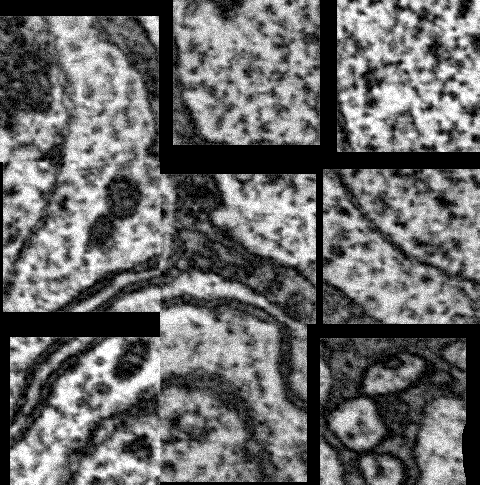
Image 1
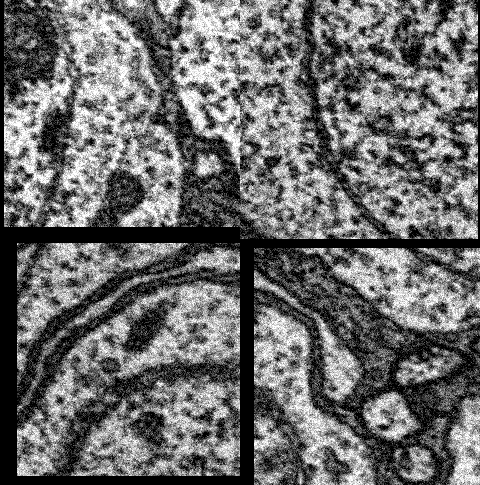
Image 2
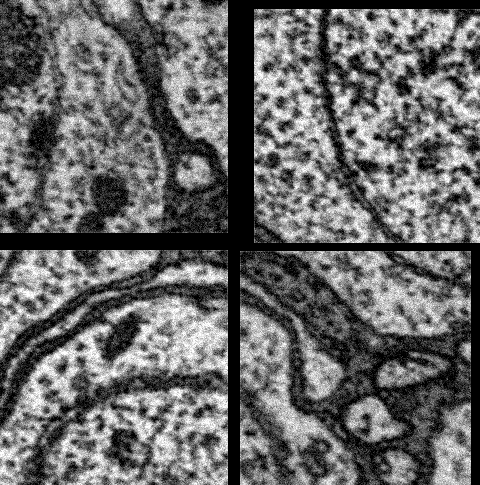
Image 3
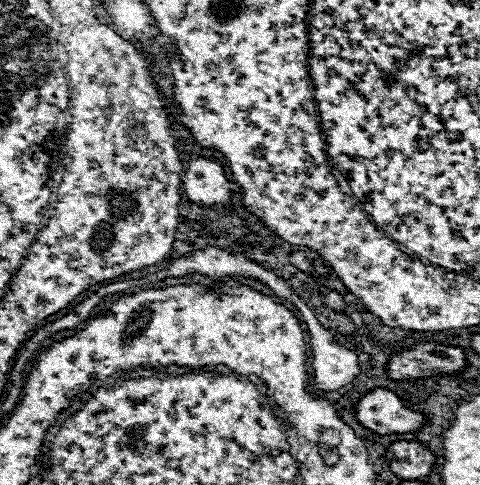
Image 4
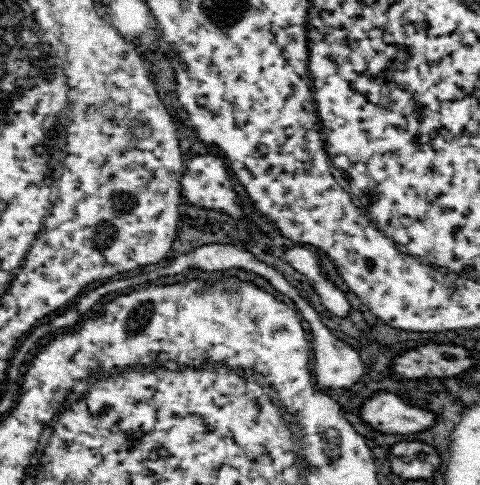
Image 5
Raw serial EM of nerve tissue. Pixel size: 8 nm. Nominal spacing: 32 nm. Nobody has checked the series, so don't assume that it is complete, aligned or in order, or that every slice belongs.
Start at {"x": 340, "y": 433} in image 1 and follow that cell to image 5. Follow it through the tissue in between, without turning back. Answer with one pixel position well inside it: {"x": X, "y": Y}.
{"x": 384, "y": 411}

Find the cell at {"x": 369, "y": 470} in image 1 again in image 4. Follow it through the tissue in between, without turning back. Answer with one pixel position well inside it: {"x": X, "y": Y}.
{"x": 410, "y": 461}

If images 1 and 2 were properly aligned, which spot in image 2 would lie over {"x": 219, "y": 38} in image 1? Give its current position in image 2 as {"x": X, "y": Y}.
{"x": 210, "y": 39}

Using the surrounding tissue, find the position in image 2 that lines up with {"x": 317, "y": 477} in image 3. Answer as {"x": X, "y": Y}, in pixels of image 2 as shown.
{"x": 339, "y": 474}

